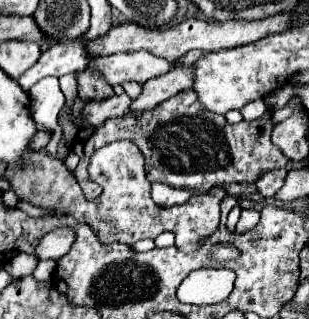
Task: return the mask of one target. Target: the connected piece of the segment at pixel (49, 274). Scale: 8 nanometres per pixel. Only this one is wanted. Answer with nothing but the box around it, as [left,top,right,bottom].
[33,262,55,280]

